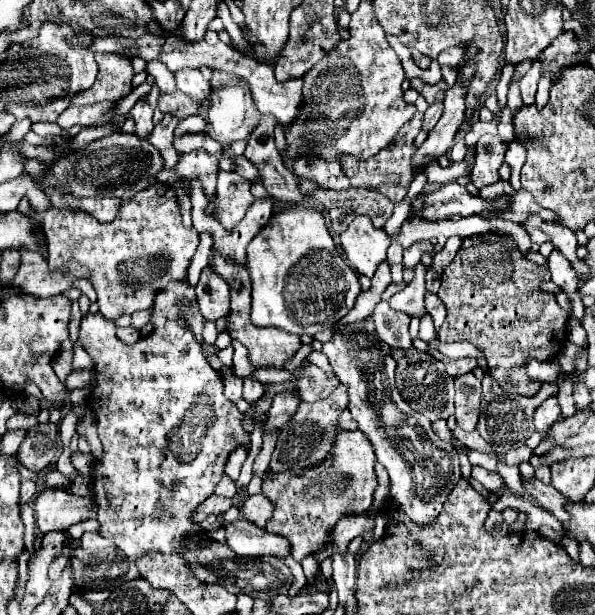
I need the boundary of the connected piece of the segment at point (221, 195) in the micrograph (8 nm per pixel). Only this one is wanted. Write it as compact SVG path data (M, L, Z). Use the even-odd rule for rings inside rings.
M219 171L217 175L217 193L215 201L209 203L209 213L227 229L231 231L253 205L255 197L251 195L251 181L243 179L241 175Z

